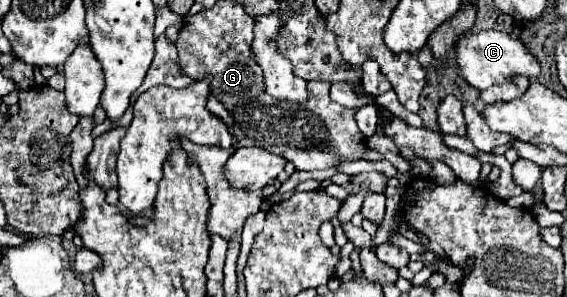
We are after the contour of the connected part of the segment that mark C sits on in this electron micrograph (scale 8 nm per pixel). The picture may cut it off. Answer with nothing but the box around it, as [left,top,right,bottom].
[454,30,542,90]

